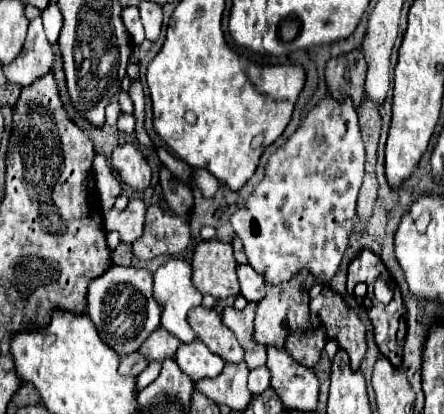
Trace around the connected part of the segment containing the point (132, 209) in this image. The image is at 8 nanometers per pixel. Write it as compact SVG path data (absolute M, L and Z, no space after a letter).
M129 201L129 205L123 211L109 209L103 213L103 231L111 233L117 231L121 237L121 243L133 243L143 233L143 221L145 221L145 203L143 201Z

